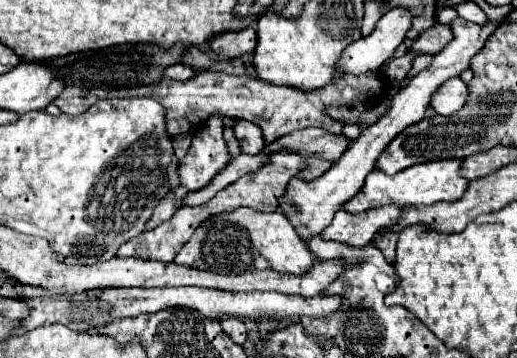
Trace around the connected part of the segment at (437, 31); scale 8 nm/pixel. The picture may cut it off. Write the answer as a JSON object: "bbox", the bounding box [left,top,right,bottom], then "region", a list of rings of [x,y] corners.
{"bbox":[411,23,451,53],"region":[[[435,23],[431,29],[423,31],[411,45],[413,53],[439,53],[451,41],[451,27]]]}

